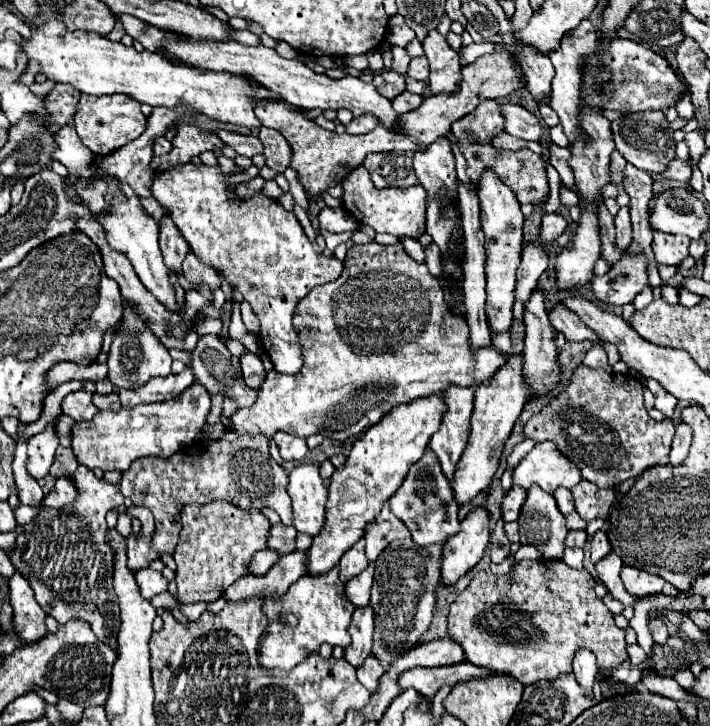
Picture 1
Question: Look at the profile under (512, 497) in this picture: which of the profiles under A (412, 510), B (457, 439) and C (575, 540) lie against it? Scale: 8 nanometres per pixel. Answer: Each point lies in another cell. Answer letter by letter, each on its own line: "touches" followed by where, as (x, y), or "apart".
A: apart
B: apart
C: apart

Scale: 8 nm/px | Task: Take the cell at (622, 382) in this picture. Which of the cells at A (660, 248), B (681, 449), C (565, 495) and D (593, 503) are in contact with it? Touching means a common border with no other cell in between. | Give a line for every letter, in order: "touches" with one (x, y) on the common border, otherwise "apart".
A: apart
B: touches (671, 444)
C: apart
D: touches (596, 484)

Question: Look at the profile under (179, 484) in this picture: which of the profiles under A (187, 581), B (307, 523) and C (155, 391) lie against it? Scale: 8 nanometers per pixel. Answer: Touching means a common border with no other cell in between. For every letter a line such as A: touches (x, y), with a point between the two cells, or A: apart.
A: touches (226, 501)
B: touches (289, 498)
C: apart

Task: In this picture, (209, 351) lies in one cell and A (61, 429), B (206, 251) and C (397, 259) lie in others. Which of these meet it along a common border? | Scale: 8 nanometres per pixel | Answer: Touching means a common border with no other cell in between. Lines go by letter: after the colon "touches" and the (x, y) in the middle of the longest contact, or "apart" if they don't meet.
A: apart
B: apart
C: touches (252, 402)

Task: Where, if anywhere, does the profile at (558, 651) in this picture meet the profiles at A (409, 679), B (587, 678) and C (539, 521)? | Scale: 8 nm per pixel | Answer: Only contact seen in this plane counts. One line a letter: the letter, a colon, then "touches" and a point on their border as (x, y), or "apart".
A: touches (480, 665)
B: touches (590, 651)
C: touches (552, 559)

